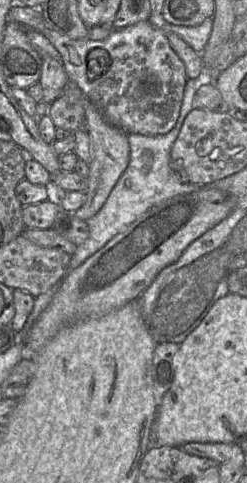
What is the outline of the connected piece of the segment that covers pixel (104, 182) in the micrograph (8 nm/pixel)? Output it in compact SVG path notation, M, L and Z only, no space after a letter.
M88 98L86 99L84 128L91 141L92 161L88 165L86 202L74 212L74 215L82 221L87 221L99 212L113 187L126 170L130 159L130 146L128 134L112 126Z

